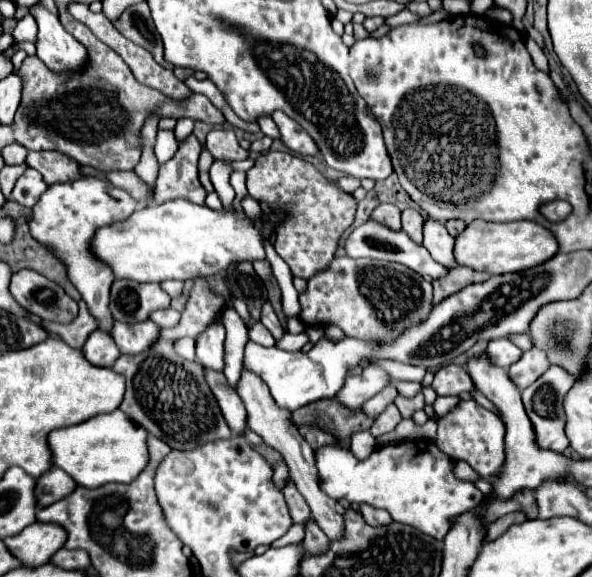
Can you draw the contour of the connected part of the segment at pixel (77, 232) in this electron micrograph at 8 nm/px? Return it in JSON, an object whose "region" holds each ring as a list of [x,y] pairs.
{"region":[[[85,177],[79,181],[51,185],[33,207],[33,219],[29,223],[31,235],[37,241],[51,247],[55,253],[59,253],[59,259],[65,263],[71,283],[77,287],[77,291],[87,303],[89,313],[95,317],[97,329],[103,329],[105,333],[111,333],[113,325],[113,317],[107,305],[109,305],[109,289],[115,277],[111,269],[107,269],[107,265],[103,265],[91,255],[89,241],[101,225],[123,221],[135,209],[139,209],[139,201],[135,201],[123,189],[117,189],[97,177]]]}

